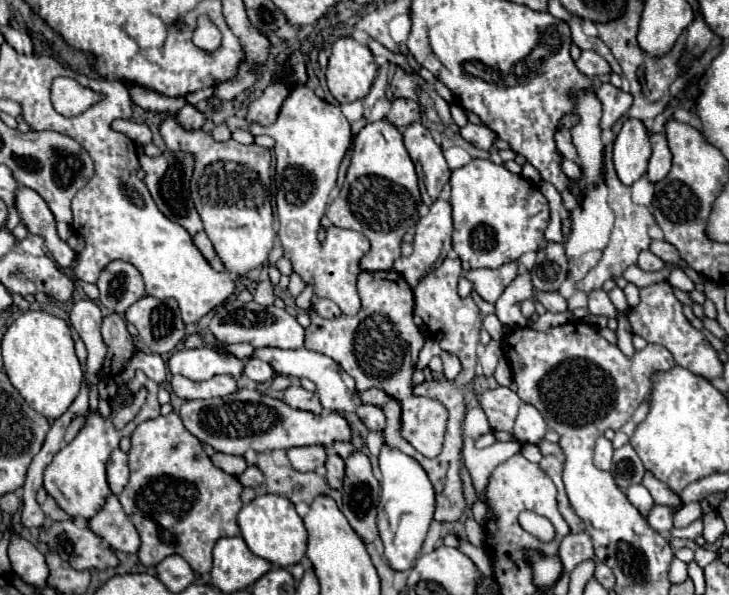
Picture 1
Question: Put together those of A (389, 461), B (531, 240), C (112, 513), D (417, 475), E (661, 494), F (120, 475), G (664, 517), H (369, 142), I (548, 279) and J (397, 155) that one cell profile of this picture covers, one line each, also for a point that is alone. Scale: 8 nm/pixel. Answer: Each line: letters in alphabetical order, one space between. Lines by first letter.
A D
B
C
E
F
G
H J
I

